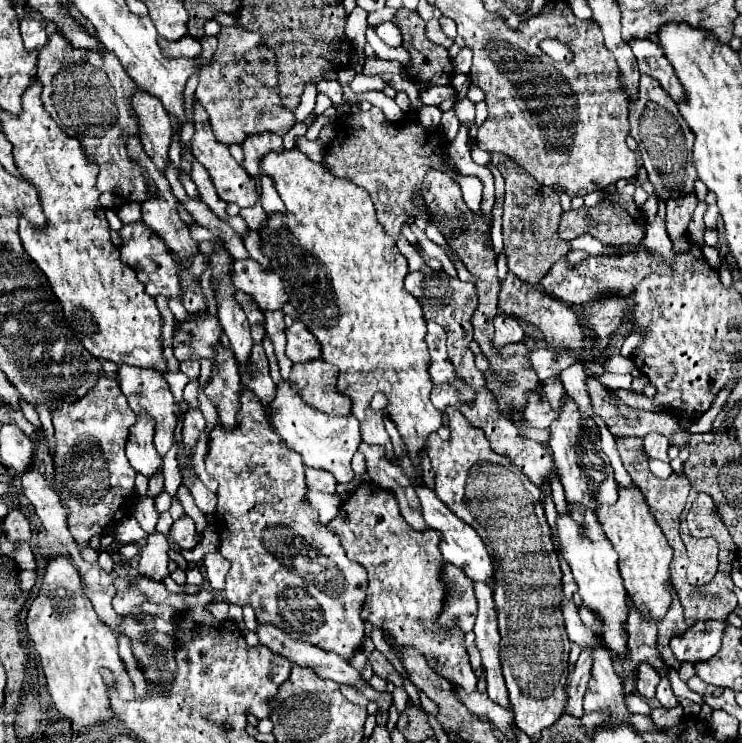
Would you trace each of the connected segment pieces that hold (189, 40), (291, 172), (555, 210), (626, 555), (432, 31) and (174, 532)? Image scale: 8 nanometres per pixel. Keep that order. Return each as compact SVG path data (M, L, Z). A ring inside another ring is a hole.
M191 35L183 37L183 39L175 41L175 43L169 43L169 41L165 41L165 39L159 37L159 47L161 47L161 51L163 51L165 55L169 55L169 57L173 57L173 59L177 59L177 57L197 57L197 55L201 55L201 43L199 43L195 37L191 37Z
M291 149L289 153L269 153L267 157L263 157L261 167L263 167L263 173L267 173L269 177L273 177L275 189L277 189L279 197L283 199L283 203L287 205L287 215L285 215L285 217L269 217L269 225L263 227L263 231L261 231L263 253L271 259L273 271L281 273L281 279L283 279L283 283L285 283L285 289L287 289L287 293L291 295L289 303L299 311L299 317L301 317L301 321L305 323L305 327L307 327L307 329L317 337L317 341L321 343L323 361L327 361L327 363L331 363L331 365L335 365L335 367L339 369L339 375L337 375L337 391L343 393L343 395L347 395L347 397L351 399L351 405L353 405L351 411L353 411L353 415L355 415L355 417L359 419L359 423L361 423L361 439L363 439L363 443L367 443L367 445L381 445L381 447L385 449L385 457L387 457L391 463L397 463L395 453L393 453L393 447L391 447L391 441L389 441L389 435L387 435L387 431L385 431L385 423L383 423L383 419L389 417L389 419L395 423L395 427L399 429L401 439L403 439L405 445L409 447L409 457L411 457L411 461L413 461L413 465L415 465L415 471L417 471L417 483L423 483L423 473L421 473L421 467L419 467L419 453L425 449L427 437L429 437L431 433L435 433L435 431L443 425L443 415L433 407L433 403L431 403L431 399L429 399L429 395L431 395L431 391L433 391L433 381L431 381L429 371L427 371L427 369L429 369L429 353L427 353L427 345L425 345L425 333L427 333L427 329L425 329L423 311L421 311L419 301L417 301L415 297L411 297L411 293L407 293L405 287L403 287L403 279L405 279L405 275L409 273L409 269L407 269L407 259L399 253L399 249L397 249L397 245L393 243L393 239L385 233L383 225L377 221L375 205L373 205L369 193L367 193L363 187L357 187L357 185L353 185L353 183L347 181L347 179L333 177L333 175L329 173L329 169L323 167L323 163L313 163L307 155L303 155L303 153L297 151L297 149ZM379 391L385 393L389 405L387 405L383 411L375 413L375 411L371 409L369 403L371 403L373 395L379 393Z
M497 153L491 155L493 165L505 179L505 201L503 201L503 243L505 243L505 257L507 267L513 275L529 285L539 285L539 281L549 273L555 261L565 257L571 247L567 241L559 237L558 227L561 219L561 201L551 189L541 189L525 169L507 161L505 155ZM548 193L549 197L544 196Z
M619 487L617 503L611 507L599 505L597 519L619 555L619 571L635 609L649 621L661 621L673 601L673 585L669 575L673 549L653 521L653 515L645 505L643 493L637 487Z
M433 19L433 21L427 23L427 37L429 37L433 43L445 47L445 49L449 49L449 47L453 45L453 39L449 39L449 37L441 31L441 25L439 25L437 19Z
M183 515L179 521L173 523L171 527L171 539L181 547L181 549L193 549L199 541L197 537L197 531L195 531L195 523L191 517Z

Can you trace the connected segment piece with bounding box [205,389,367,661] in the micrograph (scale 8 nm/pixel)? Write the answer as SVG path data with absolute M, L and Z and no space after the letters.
M251 389L241 391L241 425L233 433L217 427L211 431L209 453L205 459L207 473L217 479L217 531L221 535L219 553L231 561L225 595L229 603L251 605L259 623L277 625L291 637L309 641L321 649L349 657L359 651L365 635L361 605L365 603L367 573L355 561L345 557L341 543L325 525L319 523L317 511L305 499L305 465L301 455L281 441L265 417L265 409Z

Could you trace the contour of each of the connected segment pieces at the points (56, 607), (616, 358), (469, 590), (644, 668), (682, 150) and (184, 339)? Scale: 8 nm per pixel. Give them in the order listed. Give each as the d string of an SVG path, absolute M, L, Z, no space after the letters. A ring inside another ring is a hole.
M51 557L41 583L41 591L29 607L27 631L41 657L43 673L49 679L49 691L63 717L85 727L101 725L113 719L109 705L109 693L117 691L121 699L135 699L133 683L127 675L125 663L117 653L117 635L101 625L89 597L83 591L79 571L69 557ZM101 669L109 669L115 677L113 685L107 685L101 677Z
M609 355L609 357L605 357L605 361L601 365L609 373L631 373L635 367L633 361L623 355Z
M447 565L445 583L449 585L449 593L453 593L453 597L449 597L449 605L445 605L445 613L441 613L439 623L449 625L457 617L461 630L468 633L473 629L475 615L477 615L473 581L469 581L469 577L465 577L465 573L461 573L461 569L457 569L455 565Z
M641 663L637 669L637 693L643 695L645 699L653 699L657 685L659 685L657 671L651 665Z
M641 77L639 99L629 107L631 137L639 145L641 161L649 173L649 181L655 187L655 197L661 201L677 199L681 195L695 191L697 171L693 167L693 141L695 133L685 125L677 103L663 93L663 89L653 81L653 77Z
M215 315L191 317L187 323L181 323L179 333L175 333L173 347L175 347L177 361L185 361L185 359L199 361L203 357L213 359L215 345L221 339L221 335L223 329Z

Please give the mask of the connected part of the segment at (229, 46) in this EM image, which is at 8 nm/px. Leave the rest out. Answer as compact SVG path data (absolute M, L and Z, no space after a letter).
M223 27L217 41L215 63L201 69L197 87L197 99L209 113L217 139L225 145L241 145L247 137L265 131L283 137L295 125L295 115L287 111L279 99L275 53L263 43L259 33L237 27Z

